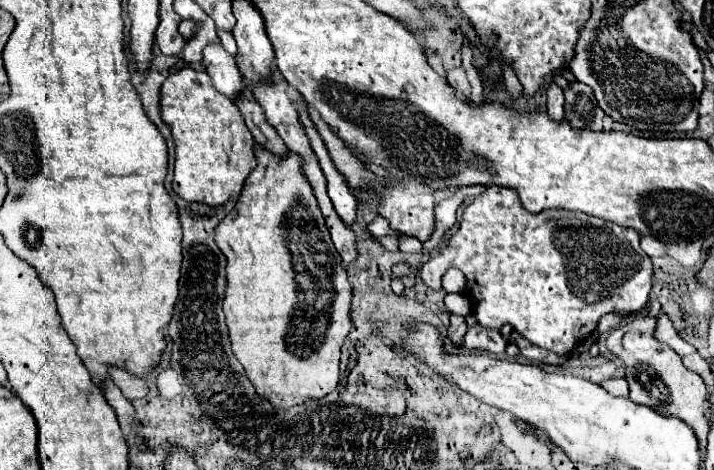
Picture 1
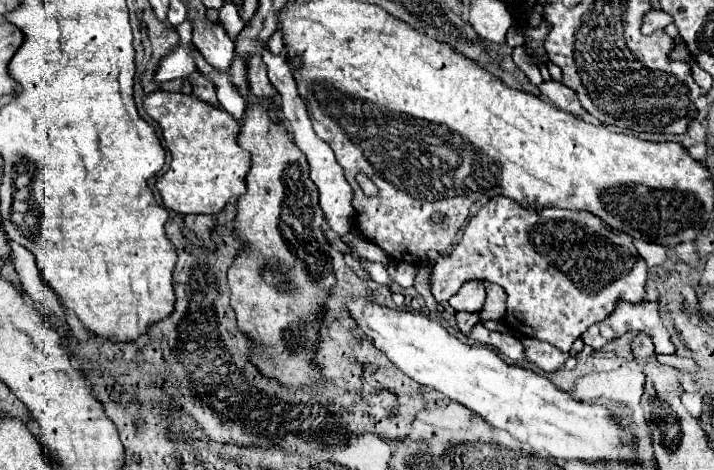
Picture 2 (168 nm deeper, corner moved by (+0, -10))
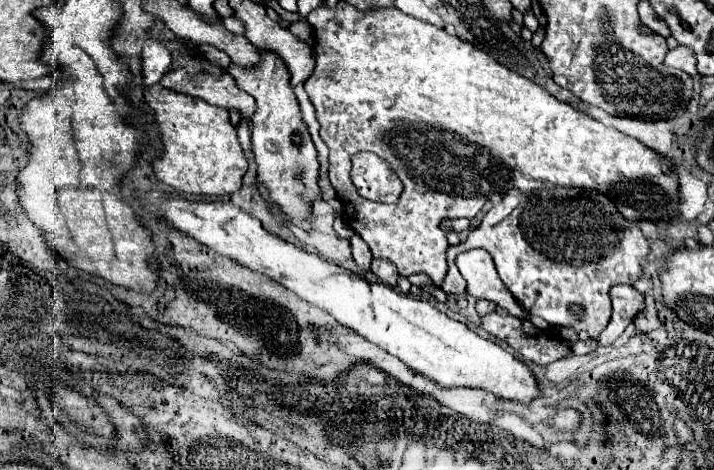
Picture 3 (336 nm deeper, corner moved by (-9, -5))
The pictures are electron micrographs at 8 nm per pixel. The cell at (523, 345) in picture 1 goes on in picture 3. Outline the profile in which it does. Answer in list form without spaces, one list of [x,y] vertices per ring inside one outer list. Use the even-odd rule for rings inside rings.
[[[615,285],[611,289],[611,301],[613,301],[611,321],[605,327],[605,331],[601,331],[601,335],[597,337],[597,347],[611,345],[625,331],[625,327],[635,321],[637,313],[645,309],[643,295],[631,285]]]

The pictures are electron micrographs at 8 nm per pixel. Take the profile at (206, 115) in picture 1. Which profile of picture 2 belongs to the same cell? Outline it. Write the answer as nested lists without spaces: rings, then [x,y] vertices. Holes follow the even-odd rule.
[[[162,90],[146,94],[142,100],[144,100],[146,114],[160,124],[164,142],[172,154],[168,172],[158,176],[156,180],[156,188],[166,208],[176,210],[180,214],[218,214],[232,198],[238,198],[240,194],[244,194],[246,190],[244,178],[250,168],[250,154],[238,146],[236,138],[238,138],[240,126],[224,108],[214,108],[212,104],[202,102],[190,94],[174,94],[174,92],[162,92]]]

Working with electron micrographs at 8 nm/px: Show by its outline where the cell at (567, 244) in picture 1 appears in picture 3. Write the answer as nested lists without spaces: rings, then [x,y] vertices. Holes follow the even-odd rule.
[[[517,189],[507,191],[505,197],[489,209],[481,225],[469,231],[465,241],[461,241],[457,247],[449,247],[449,273],[441,285],[447,295],[461,295],[465,291],[465,279],[461,277],[455,259],[459,253],[471,251],[475,247],[483,247],[491,253],[501,281],[529,315],[537,315],[553,327],[569,327],[575,333],[587,331],[593,339],[609,323],[611,287],[633,285],[635,281],[639,281],[643,273],[643,263],[649,255],[649,241],[645,239],[637,223],[625,221],[625,217],[617,213],[613,201],[609,201],[601,193],[591,193],[591,189],[543,189],[533,193],[521,193]],[[573,303],[577,303],[583,313],[573,313]]]

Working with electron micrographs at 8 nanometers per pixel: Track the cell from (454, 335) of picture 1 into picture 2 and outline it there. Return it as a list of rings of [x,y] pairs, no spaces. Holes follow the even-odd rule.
[[[458,312],[456,314],[456,320],[458,320],[458,328],[462,330],[462,334],[470,334],[472,326],[480,322],[480,314],[478,312]]]

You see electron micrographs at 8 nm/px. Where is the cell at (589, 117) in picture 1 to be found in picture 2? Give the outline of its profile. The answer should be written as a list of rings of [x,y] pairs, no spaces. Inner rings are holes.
[[[556,80],[542,82],[542,84],[540,84],[540,92],[542,92],[544,96],[548,96],[548,100],[550,100],[554,106],[558,106],[558,108],[574,114],[574,116],[586,114],[586,110],[580,106],[576,94],[574,94],[570,88],[566,88],[562,82],[556,82]]]

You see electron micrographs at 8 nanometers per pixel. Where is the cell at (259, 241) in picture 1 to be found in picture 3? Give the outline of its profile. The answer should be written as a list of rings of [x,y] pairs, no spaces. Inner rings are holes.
[[[261,53],[263,61],[253,69],[229,65],[229,73],[237,85],[255,97],[257,107],[251,117],[251,149],[257,165],[257,183],[267,187],[269,203],[277,207],[277,217],[309,219],[315,201],[321,199],[317,149],[311,141],[307,125],[301,119],[297,97],[289,85],[289,73],[283,61],[273,53]]]

